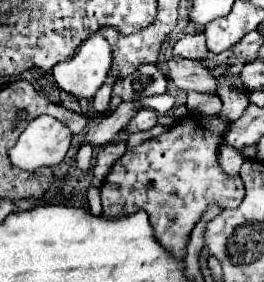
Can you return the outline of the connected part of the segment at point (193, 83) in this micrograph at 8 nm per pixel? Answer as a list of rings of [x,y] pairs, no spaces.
[[[172,58],[168,62],[168,78],[176,88],[182,88],[186,92],[196,90],[204,92],[210,96],[218,94],[218,82],[216,78],[202,68],[198,60],[182,60],[182,58]]]

